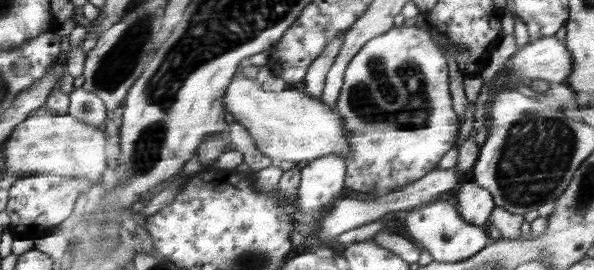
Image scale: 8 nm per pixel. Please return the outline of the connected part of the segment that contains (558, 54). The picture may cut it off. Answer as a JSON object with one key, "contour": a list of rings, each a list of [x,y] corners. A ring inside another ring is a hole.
{"contour":[[[548,35],[527,43],[515,52],[509,61],[507,73],[510,80],[506,80],[506,85],[515,88],[516,84],[526,83],[530,79],[556,85],[564,83],[572,72],[570,50],[556,35]]]}

